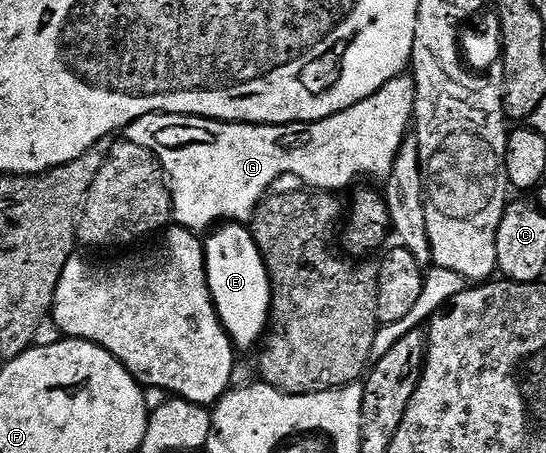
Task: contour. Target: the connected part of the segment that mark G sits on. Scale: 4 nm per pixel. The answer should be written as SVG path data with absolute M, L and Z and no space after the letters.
M410 74L398 75L396 79L388 79L387 84L377 93L373 93L365 101L337 113L333 117L325 117L316 123L289 123L286 125L264 125L261 123L225 123L221 119L203 119L199 115L146 115L137 121L133 121L125 129L126 142L133 145L141 145L149 149L156 157L163 170L167 172L167 177L171 185L171 205L173 208L173 219L176 224L196 233L207 233L216 225L222 225L228 221L247 221L254 216L256 208L263 202L265 196L272 190L271 187L282 175L296 175L299 179L304 179L308 188L316 191L330 191L332 193L342 192L342 187L347 187L350 183L358 181L362 175L372 175L379 181L386 180L393 169L393 161L401 149L403 140L408 138L409 128L413 123L415 114L415 81Z

